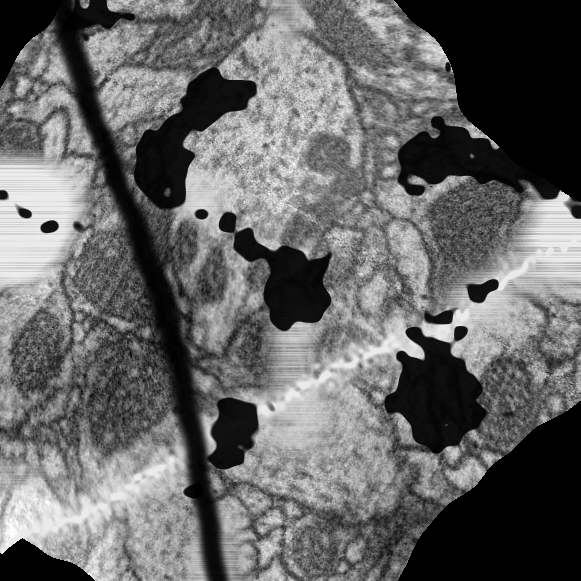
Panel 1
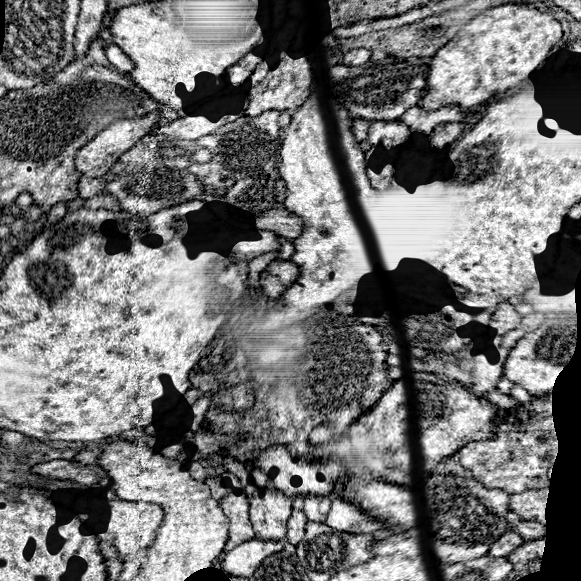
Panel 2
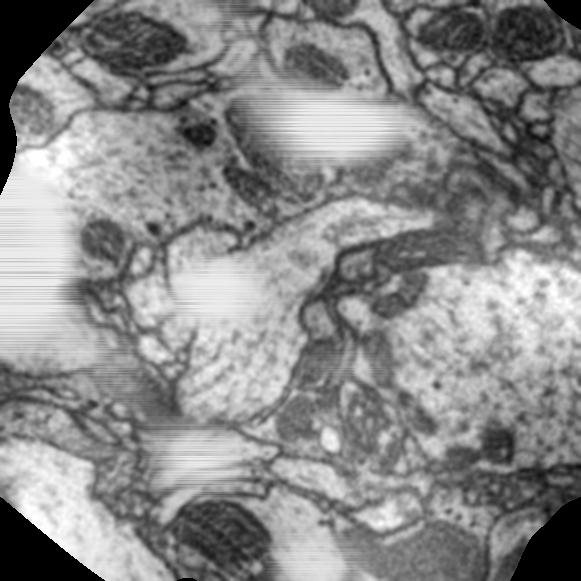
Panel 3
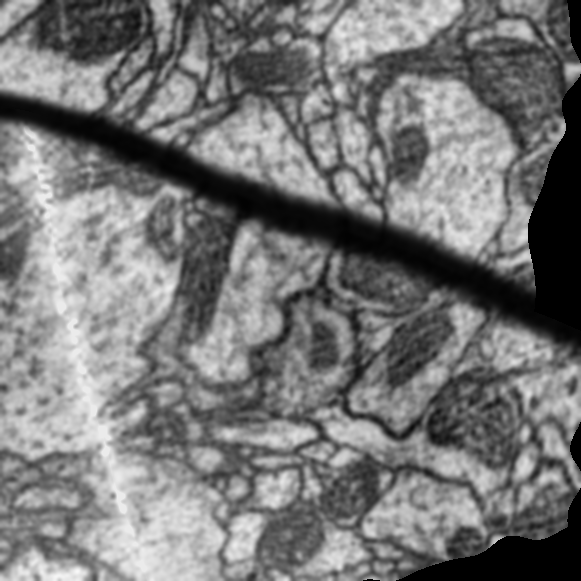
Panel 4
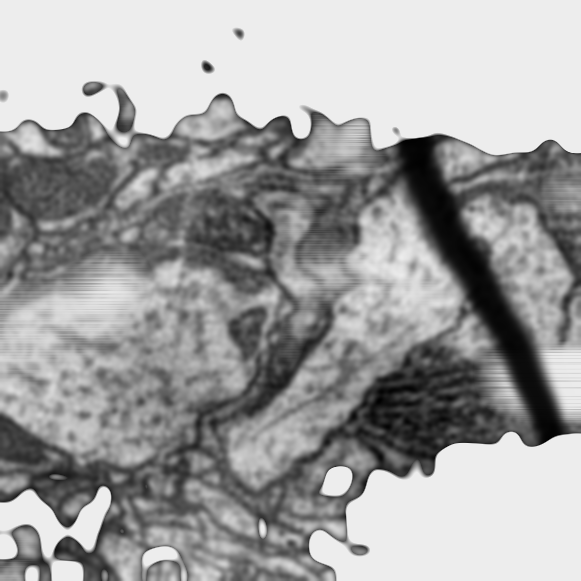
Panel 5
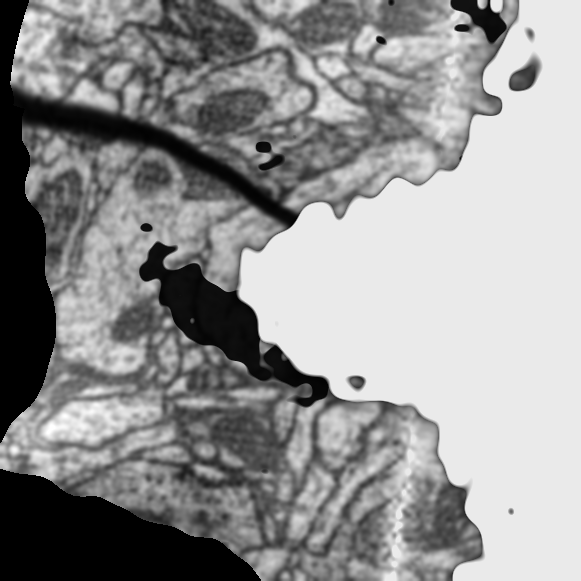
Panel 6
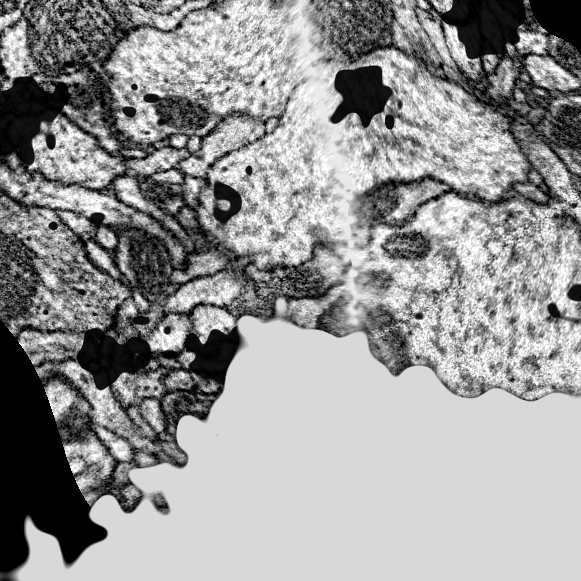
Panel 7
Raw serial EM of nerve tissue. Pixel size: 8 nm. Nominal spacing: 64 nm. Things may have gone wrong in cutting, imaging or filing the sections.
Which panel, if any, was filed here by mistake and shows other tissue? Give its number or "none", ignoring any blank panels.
none

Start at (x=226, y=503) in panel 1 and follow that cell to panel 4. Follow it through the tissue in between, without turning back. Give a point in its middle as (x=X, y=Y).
(x=354, y=137)

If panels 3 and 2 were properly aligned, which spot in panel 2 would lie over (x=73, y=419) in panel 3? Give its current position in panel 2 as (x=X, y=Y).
(x=384, y=19)

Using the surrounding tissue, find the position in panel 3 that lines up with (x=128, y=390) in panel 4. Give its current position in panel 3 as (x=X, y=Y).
(x=543, y=255)

